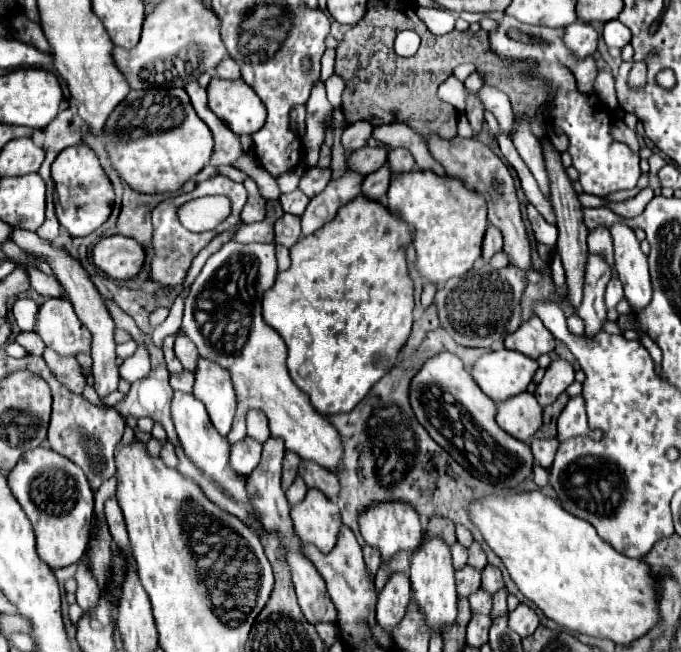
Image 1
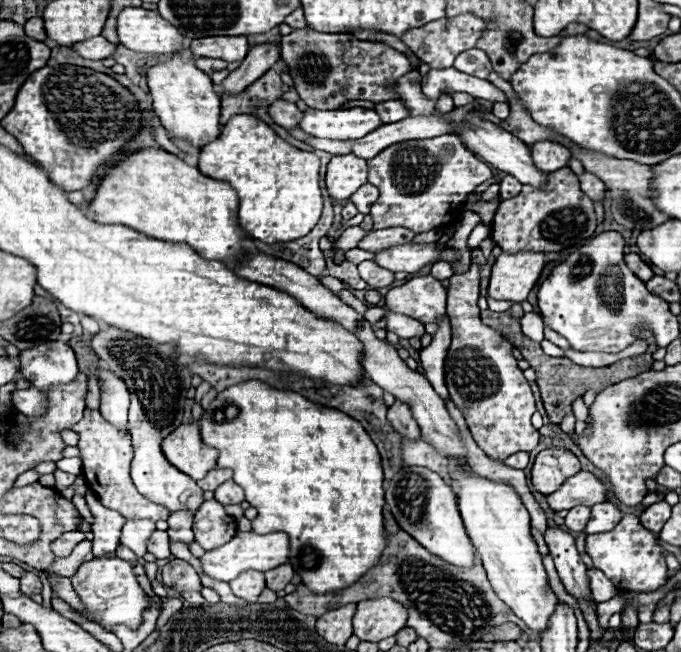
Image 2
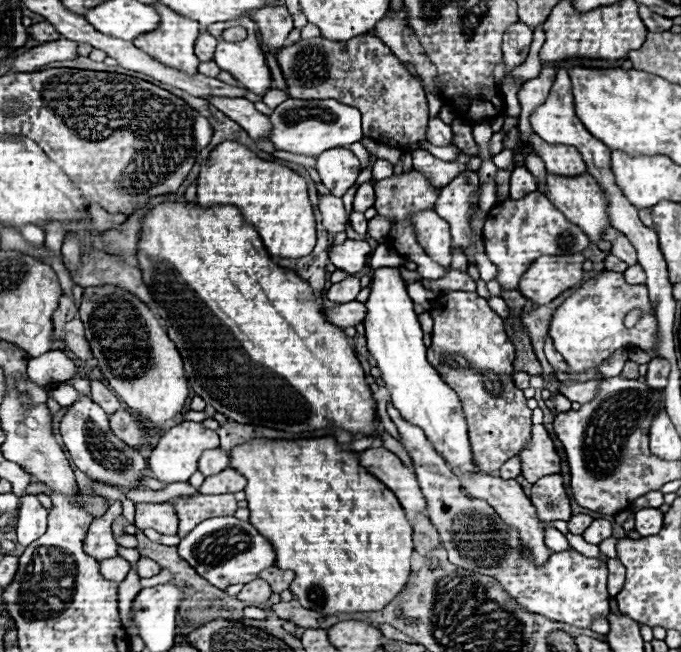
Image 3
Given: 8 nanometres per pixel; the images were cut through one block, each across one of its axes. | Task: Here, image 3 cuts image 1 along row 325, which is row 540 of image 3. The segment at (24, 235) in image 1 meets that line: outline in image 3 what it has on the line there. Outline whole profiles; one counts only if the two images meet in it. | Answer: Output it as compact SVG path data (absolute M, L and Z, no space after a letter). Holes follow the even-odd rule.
M94 518L92 524L90 524L90 530L86 534L86 540L84 540L84 550L94 556L96 560L106 560L106 558L116 558L118 556L118 544L114 542L114 536L112 536L112 530L110 530L110 524L112 522L106 522L104 518Z

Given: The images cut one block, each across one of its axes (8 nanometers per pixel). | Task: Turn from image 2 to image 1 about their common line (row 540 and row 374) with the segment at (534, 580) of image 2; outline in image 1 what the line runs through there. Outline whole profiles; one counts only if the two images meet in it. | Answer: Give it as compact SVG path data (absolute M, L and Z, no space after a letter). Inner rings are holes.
M496 350L480 356L470 374L476 384L494 400L504 402L526 392L538 370L538 362L512 350Z

